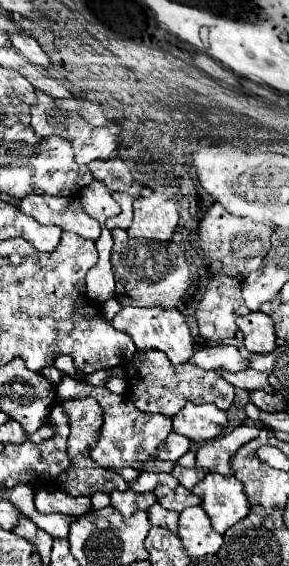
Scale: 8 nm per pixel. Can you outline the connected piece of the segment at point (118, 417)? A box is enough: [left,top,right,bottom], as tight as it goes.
[57,377,172,483]

